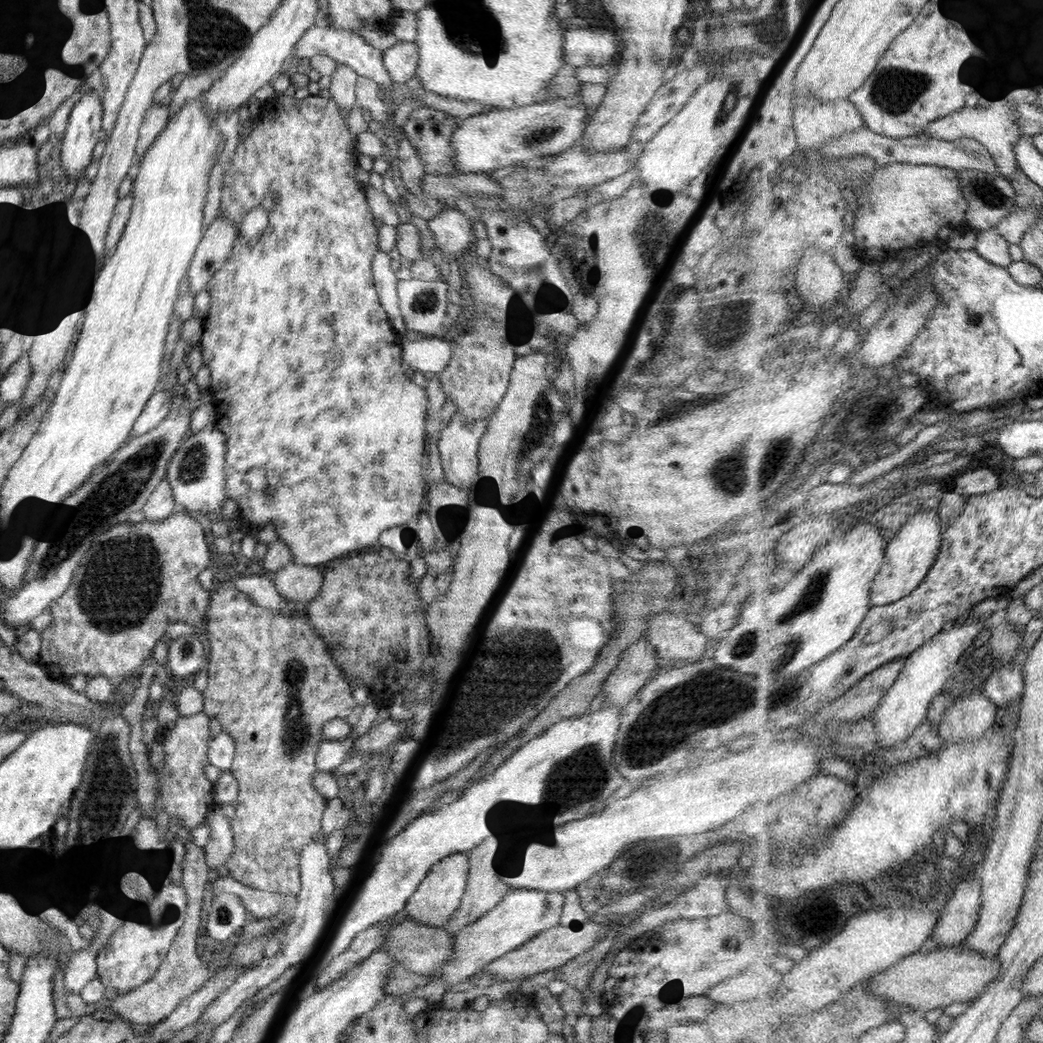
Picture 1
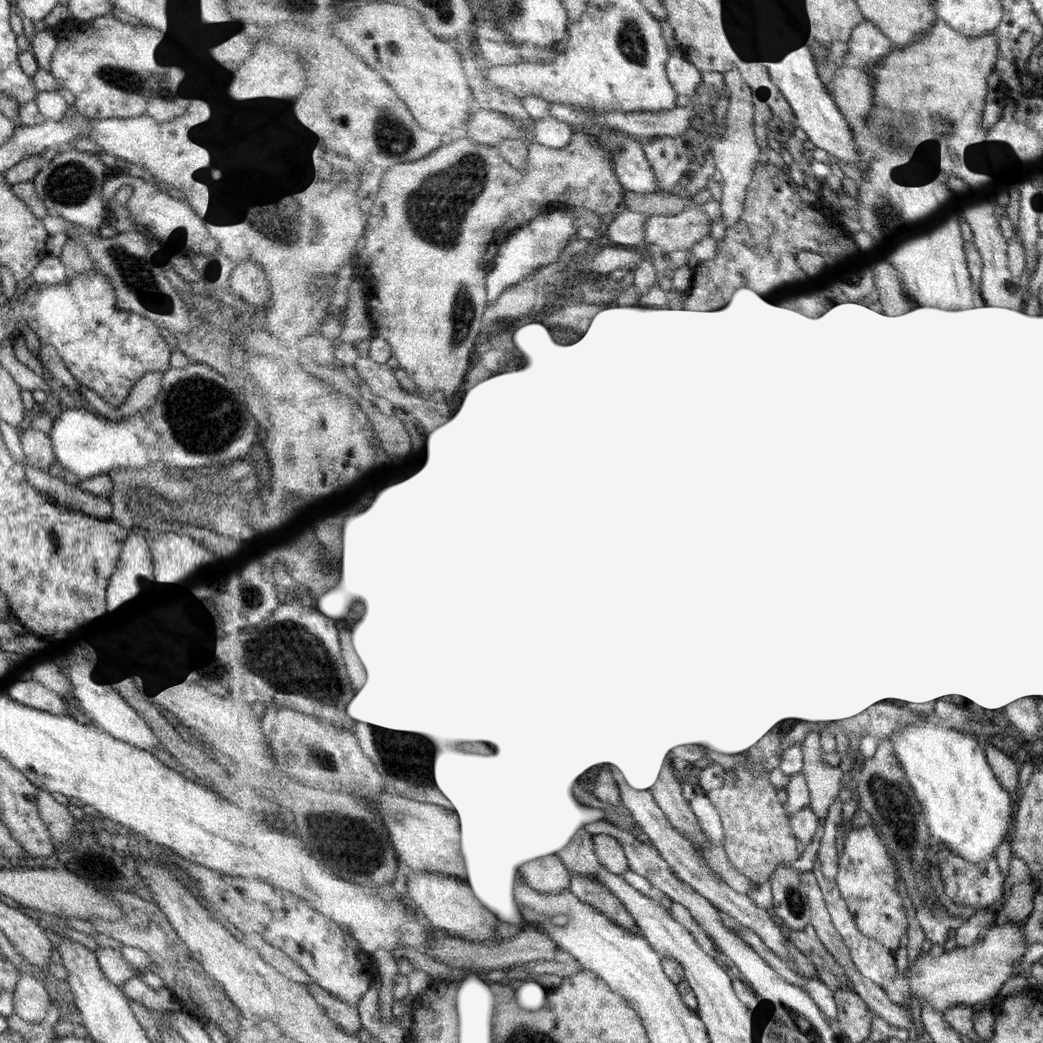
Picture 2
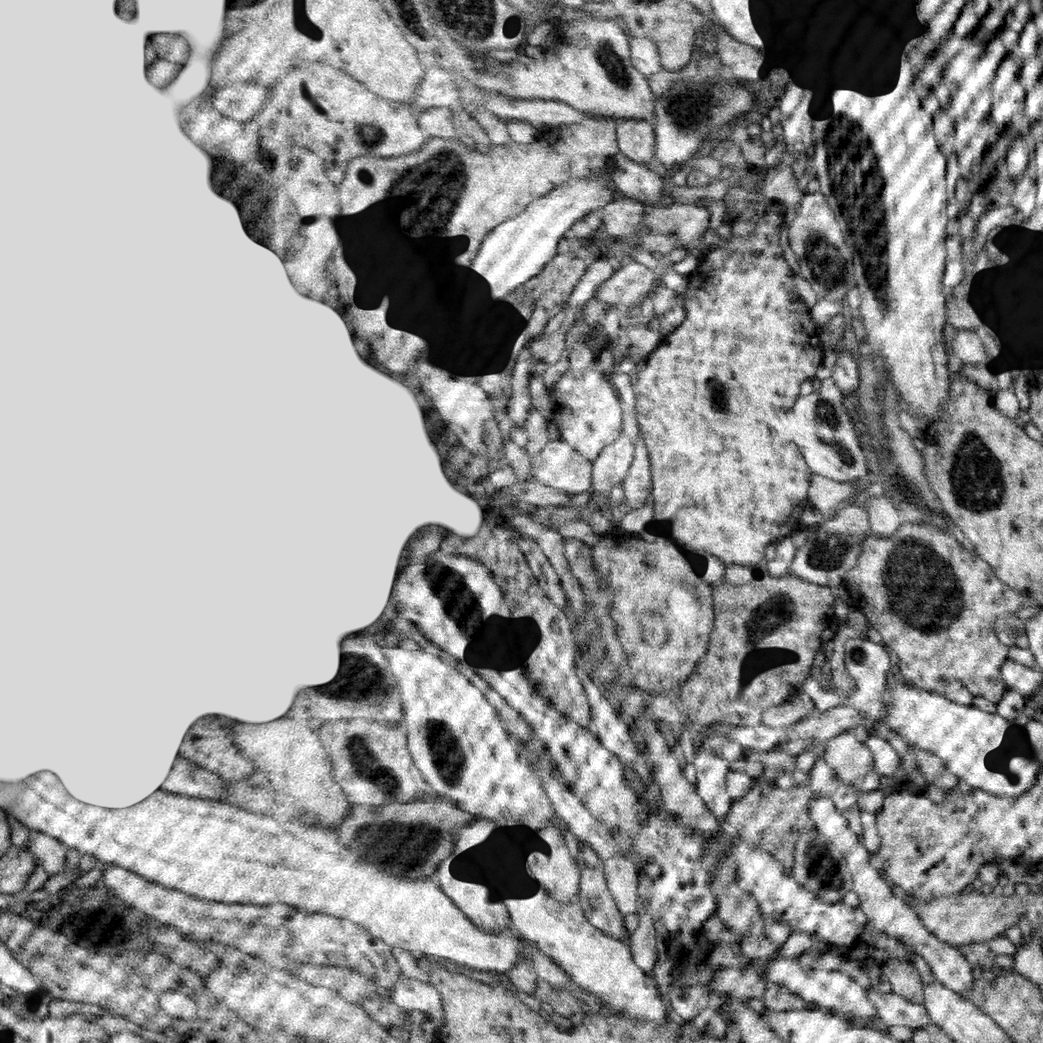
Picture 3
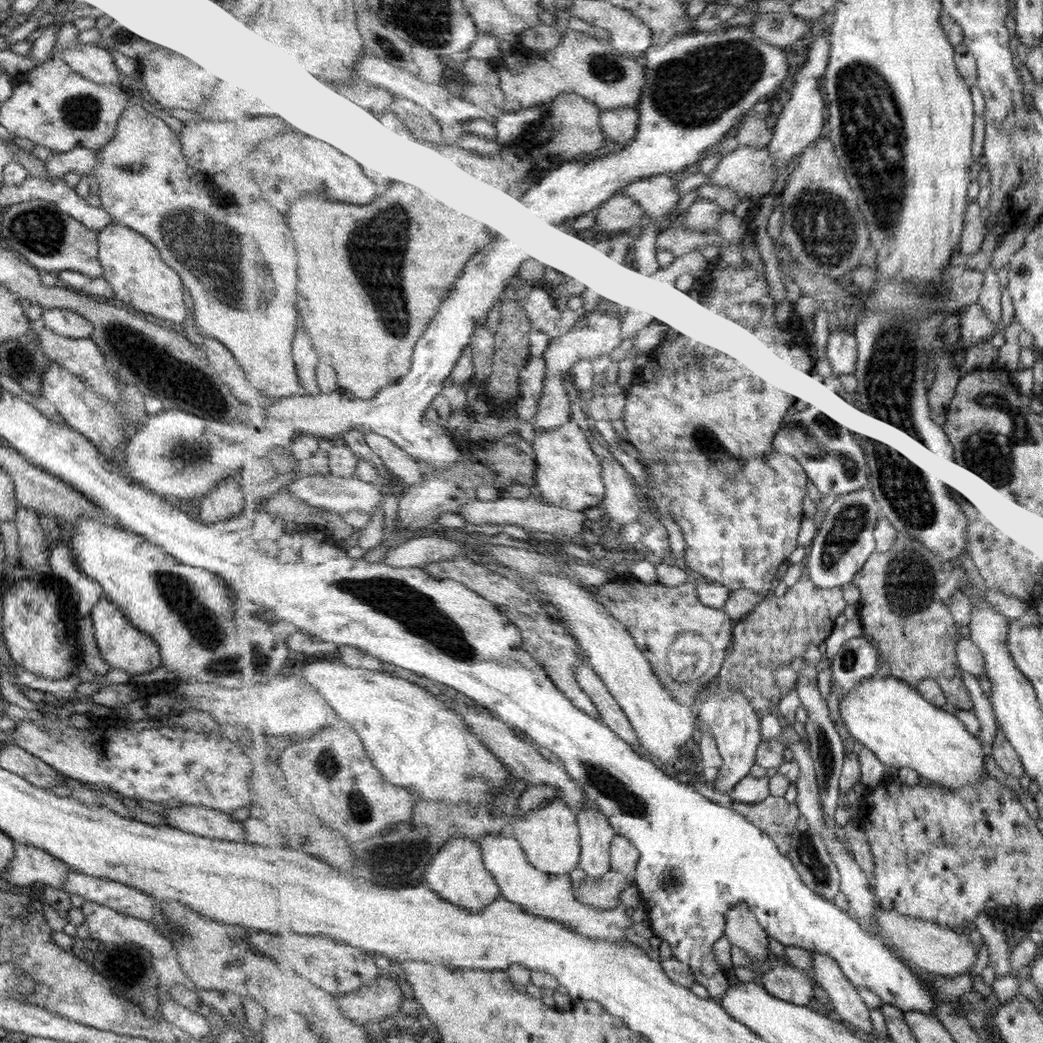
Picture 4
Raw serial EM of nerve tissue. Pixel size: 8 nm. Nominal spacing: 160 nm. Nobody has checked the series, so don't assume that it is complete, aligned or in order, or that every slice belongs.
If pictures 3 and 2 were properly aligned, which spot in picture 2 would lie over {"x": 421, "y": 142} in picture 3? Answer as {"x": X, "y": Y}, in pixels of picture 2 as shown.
{"x": 447, "y": 147}

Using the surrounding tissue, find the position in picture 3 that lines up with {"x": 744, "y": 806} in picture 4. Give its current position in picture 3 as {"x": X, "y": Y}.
{"x": 728, "y": 806}

